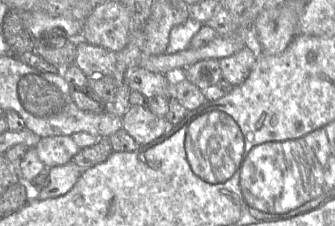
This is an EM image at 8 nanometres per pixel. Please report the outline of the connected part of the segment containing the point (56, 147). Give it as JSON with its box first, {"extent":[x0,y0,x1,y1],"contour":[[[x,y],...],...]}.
{"extent":[33,136,80,168],"contour":[[[49,136],[41,138],[33,147],[38,158],[47,168],[65,165],[72,162],[80,148],[70,136]]]}

